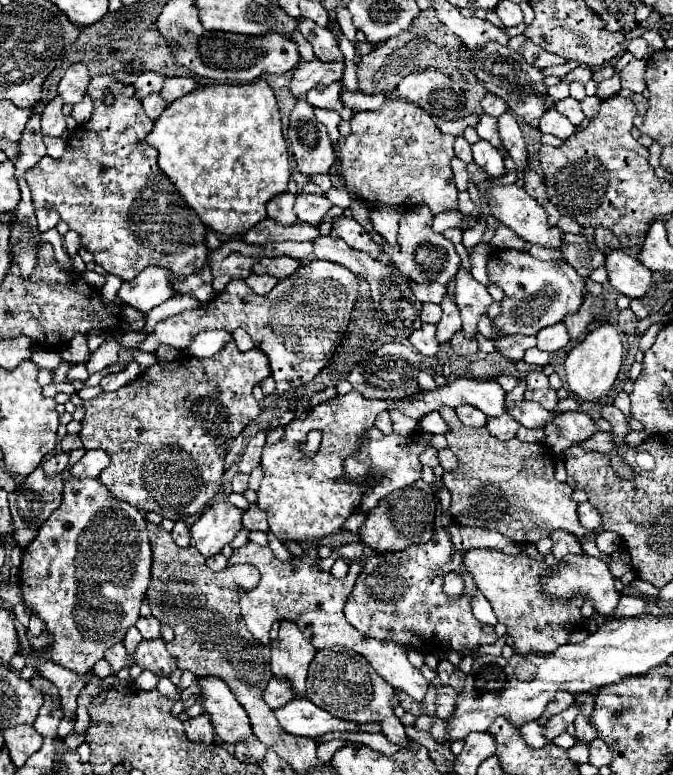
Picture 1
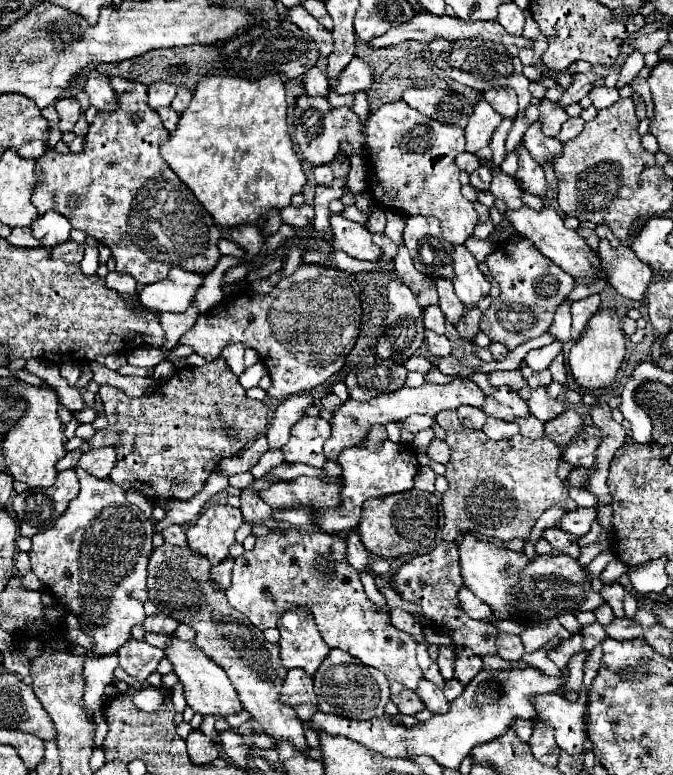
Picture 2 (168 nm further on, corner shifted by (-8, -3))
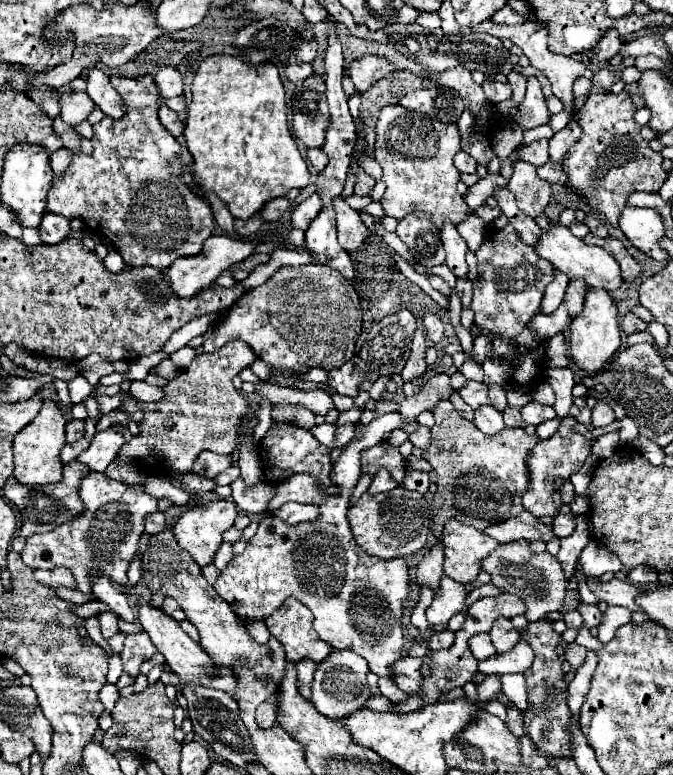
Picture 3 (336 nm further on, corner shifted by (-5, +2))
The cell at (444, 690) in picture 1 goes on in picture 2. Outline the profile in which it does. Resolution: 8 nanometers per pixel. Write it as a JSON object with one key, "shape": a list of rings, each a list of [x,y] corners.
{"shape":[[[420,681],[420,687],[416,689],[416,695],[420,697],[420,701],[424,703],[424,707],[432,713],[446,713],[448,711],[448,701],[444,697],[444,691],[438,689],[434,683],[430,681]]]}

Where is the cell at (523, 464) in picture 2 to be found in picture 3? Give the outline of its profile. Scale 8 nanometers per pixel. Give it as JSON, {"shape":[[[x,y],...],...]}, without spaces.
{"shape":[[[449,400],[439,402],[433,410],[435,414],[435,426],[431,428],[431,446],[423,452],[425,460],[433,466],[437,472],[437,492],[433,494],[433,534],[437,540],[443,538],[443,524],[451,518],[473,526],[477,530],[485,530],[491,524],[505,522],[511,516],[517,516],[525,512],[525,506],[521,504],[521,496],[527,492],[529,486],[529,470],[527,470],[527,456],[533,450],[533,446],[541,440],[537,434],[529,436],[523,428],[505,428],[501,434],[485,436],[473,422],[467,422],[457,414],[453,404]]]}

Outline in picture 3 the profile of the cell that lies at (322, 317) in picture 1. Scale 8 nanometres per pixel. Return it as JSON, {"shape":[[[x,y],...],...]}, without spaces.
{"shape":[[[307,264],[307,266],[285,266],[285,268],[281,268],[281,270],[277,270],[263,286],[257,286],[257,288],[253,288],[253,290],[247,290],[229,310],[227,310],[227,314],[223,314],[205,334],[203,334],[203,350],[205,352],[215,352],[215,350],[219,350],[223,344],[227,344],[227,342],[231,342],[231,340],[235,340],[235,338],[241,338],[241,340],[245,340],[249,346],[251,346],[251,350],[257,354],[257,358],[261,358],[261,360],[265,360],[271,368],[273,368],[273,374],[271,374],[271,378],[267,380],[269,384],[277,384],[281,378],[285,378],[287,374],[285,372],[295,372],[295,374],[305,374],[307,370],[311,370],[311,368],[315,368],[315,366],[319,366],[319,368],[323,368],[323,370],[335,370],[335,368],[341,368],[351,356],[353,356],[353,350],[355,350],[355,340],[357,340],[357,336],[359,336],[359,332],[361,332],[361,306],[359,306],[359,296],[357,296],[357,292],[355,292],[355,288],[353,288],[353,284],[345,278],[345,276],[341,276],[335,268],[329,268],[329,266],[321,266],[321,264]]]}

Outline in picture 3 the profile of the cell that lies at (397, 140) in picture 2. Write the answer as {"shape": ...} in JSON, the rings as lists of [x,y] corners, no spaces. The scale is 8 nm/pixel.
{"shape":[[[393,104],[381,110],[375,134],[375,158],[383,168],[381,180],[387,186],[381,200],[385,214],[401,220],[403,216],[421,210],[433,218],[437,228],[443,228],[445,220],[459,226],[469,218],[471,208],[457,192],[459,170],[453,164],[453,156],[461,150],[461,134],[457,124],[439,122],[423,112]]]}

